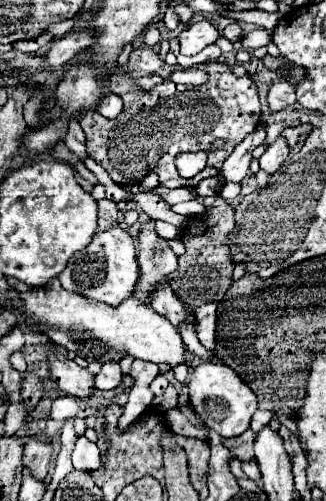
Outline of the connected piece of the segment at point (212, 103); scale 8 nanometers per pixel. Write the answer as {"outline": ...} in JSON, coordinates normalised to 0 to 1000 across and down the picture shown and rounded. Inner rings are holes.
{"outline":[[[632,124],[613,136],[626,136],[644,152],[644,160],[620,172],[558,172],[509,160],[466,180],[429,180],[399,156],[393,164],[356,164],[337,172],[337,180],[380,200],[380,216],[350,240],[319,236],[294,220],[245,228],[270,311],[301,323],[356,367],[405,371],[423,367],[454,343],[479,343],[491,351],[491,367],[509,375],[595,375],[607,359],[669,351],[681,323],[699,315],[718,291],[773,267],[785,251],[798,251],[791,176],[767,148],[730,156],[693,128],[675,124]],[[663,275],[687,275],[693,291],[675,303],[644,303],[644,283]],[[607,299],[638,303],[632,335],[595,355],[571,359],[546,347],[534,315],[558,303]]]}

